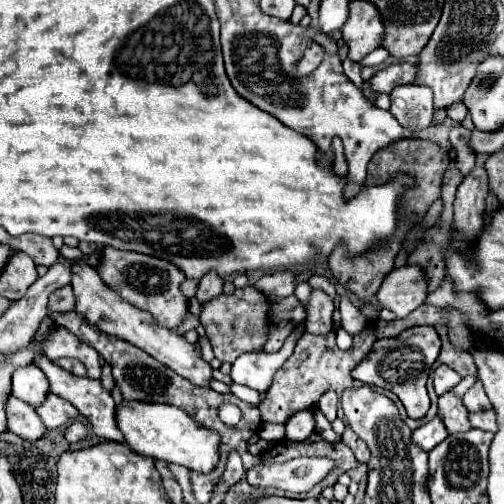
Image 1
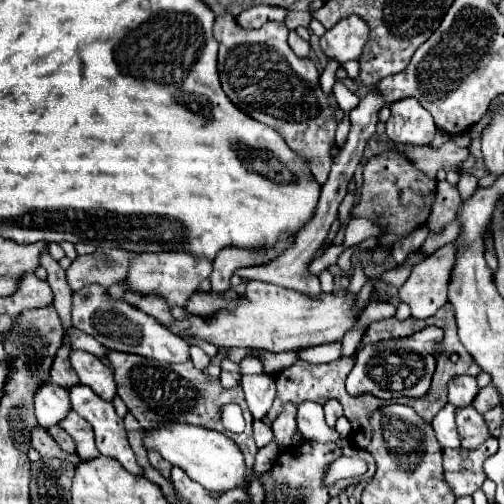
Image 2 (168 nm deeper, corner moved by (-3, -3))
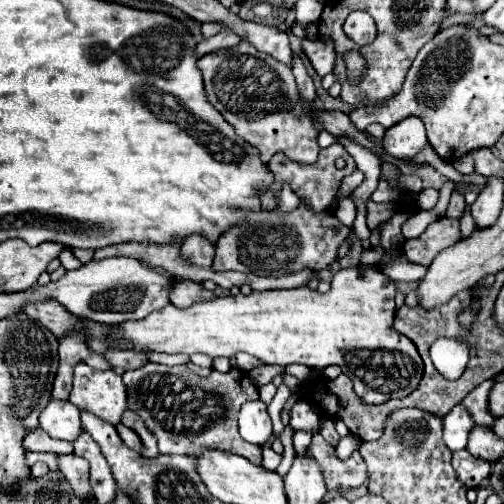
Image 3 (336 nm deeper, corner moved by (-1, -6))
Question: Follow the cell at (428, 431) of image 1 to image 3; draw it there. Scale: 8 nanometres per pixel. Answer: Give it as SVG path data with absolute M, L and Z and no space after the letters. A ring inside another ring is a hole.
M454 406L444 418L444 444L456 452L456 450L462 450L466 448L466 442L468 442L468 432L472 430L474 426L474 420L470 418L470 414L462 408L462 406Z

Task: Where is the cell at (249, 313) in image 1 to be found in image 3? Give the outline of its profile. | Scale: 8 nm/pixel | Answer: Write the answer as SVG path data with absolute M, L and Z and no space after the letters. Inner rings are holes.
M176 280L172 292L170 292L170 302L178 308L190 308L196 302L206 302L214 300L216 294L202 288L202 284L192 282L192 280Z

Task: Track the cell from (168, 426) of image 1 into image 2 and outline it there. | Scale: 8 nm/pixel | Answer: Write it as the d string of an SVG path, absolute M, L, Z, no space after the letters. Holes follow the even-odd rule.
M162 425L146 433L146 449L156 449L166 461L186 471L186 475L214 493L228 493L246 485L246 461L240 447L220 431L200 429L196 425Z

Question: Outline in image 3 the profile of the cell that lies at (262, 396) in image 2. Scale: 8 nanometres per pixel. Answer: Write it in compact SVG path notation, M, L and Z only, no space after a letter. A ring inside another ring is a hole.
M258 398L246 402L240 410L240 436L252 444L266 444L272 436L272 422L266 410L266 404Z

